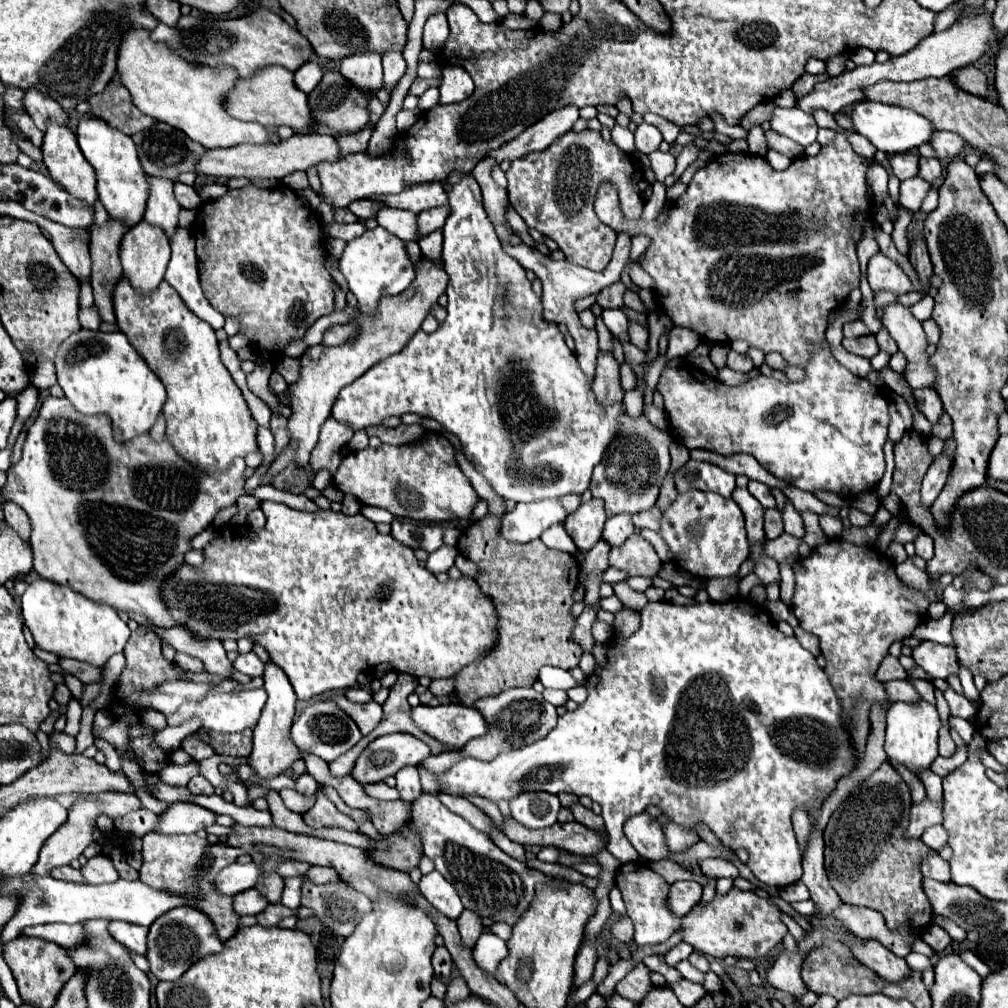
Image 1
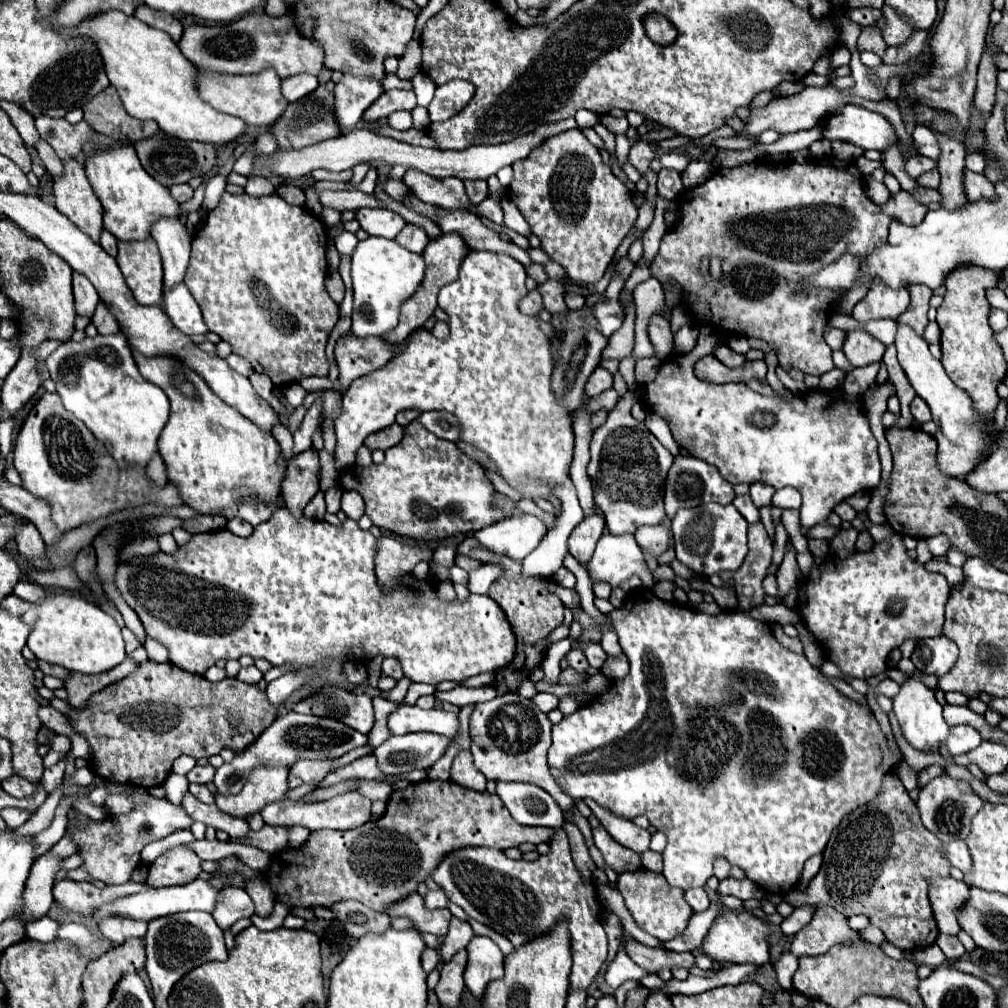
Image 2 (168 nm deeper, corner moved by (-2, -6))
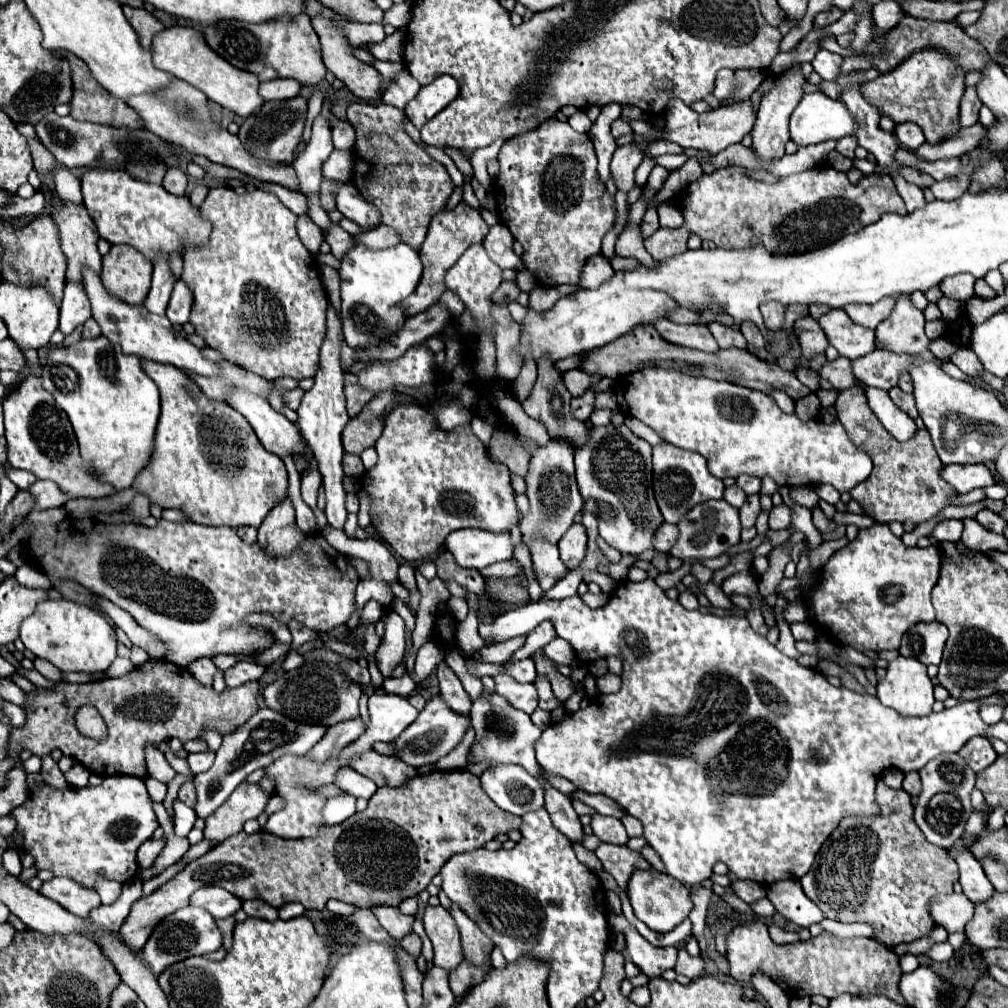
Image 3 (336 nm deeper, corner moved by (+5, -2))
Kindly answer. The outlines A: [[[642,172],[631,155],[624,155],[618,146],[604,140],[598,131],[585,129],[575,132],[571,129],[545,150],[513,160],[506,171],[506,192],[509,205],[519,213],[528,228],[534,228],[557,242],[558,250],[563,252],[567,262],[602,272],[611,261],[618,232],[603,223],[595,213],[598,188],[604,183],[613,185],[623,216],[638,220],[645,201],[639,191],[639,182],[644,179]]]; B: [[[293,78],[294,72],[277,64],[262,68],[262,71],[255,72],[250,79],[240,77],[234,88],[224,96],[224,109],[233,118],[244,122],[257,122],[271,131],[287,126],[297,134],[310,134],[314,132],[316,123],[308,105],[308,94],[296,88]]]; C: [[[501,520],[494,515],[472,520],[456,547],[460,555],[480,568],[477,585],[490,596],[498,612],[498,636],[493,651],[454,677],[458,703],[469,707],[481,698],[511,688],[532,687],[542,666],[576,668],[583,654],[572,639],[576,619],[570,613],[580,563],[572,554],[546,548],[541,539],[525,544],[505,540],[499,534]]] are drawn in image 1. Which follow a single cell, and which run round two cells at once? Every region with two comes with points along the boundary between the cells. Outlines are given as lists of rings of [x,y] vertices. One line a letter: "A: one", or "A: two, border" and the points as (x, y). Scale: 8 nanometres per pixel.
A: one
B: one
C: one

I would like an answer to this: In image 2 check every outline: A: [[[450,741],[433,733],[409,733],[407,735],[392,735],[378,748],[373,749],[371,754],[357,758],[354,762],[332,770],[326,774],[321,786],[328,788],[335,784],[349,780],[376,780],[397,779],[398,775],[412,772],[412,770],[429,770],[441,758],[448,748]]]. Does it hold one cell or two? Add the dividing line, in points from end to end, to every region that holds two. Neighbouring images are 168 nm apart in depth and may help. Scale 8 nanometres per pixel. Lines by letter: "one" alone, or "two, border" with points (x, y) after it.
A: two, border (372, 753), (378, 769), (393, 778)

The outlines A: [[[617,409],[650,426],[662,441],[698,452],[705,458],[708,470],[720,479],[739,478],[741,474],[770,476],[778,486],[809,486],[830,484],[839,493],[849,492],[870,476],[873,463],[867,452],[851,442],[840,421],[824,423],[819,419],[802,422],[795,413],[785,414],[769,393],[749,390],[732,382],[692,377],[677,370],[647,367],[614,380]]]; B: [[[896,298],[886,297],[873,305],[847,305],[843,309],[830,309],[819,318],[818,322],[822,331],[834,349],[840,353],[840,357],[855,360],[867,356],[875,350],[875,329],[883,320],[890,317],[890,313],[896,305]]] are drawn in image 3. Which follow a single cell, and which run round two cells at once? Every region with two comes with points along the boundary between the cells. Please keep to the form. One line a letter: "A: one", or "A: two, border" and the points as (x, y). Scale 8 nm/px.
A: one
B: two, border (843, 308), (855, 324), (874, 330)

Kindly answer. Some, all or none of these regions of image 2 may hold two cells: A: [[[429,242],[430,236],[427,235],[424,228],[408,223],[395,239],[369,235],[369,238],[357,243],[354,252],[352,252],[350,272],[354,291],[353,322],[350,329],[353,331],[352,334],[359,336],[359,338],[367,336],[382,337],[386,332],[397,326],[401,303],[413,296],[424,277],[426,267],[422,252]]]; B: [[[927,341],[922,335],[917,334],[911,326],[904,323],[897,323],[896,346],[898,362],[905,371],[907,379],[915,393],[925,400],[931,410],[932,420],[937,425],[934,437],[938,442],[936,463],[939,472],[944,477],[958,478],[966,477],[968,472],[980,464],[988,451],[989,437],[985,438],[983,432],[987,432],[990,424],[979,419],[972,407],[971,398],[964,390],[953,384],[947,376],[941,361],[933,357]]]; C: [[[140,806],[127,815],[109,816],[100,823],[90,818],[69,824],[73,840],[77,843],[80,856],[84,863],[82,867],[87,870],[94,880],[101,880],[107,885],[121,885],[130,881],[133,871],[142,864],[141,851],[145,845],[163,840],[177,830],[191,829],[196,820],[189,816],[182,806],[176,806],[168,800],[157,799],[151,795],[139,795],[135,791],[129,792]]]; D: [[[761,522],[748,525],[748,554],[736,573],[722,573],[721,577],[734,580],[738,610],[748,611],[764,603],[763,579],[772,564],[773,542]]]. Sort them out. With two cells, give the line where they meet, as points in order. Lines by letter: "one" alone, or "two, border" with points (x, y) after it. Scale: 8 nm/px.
A: two, border (395, 239), (405, 248), (421, 254)
B: one
C: one
D: one

